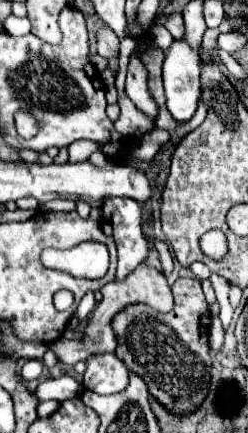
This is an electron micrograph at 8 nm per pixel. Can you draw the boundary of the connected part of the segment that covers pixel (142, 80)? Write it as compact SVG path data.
M133 53L133 55L135 55L135 63L131 63L131 67L127 69L125 91L137 109L141 109L149 117L157 117L159 109L157 109L155 101L151 99L149 87L147 87L147 79L149 79L147 69L145 69L143 61L139 59L139 55L137 53Z

